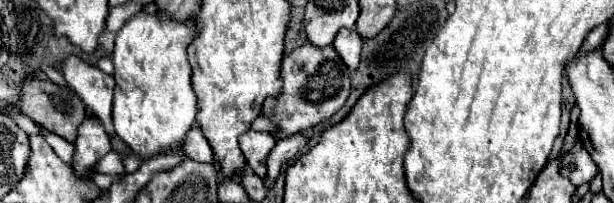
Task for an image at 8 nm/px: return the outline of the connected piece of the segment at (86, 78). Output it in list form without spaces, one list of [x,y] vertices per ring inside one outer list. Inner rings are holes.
[[[68,55],[58,67],[66,83],[82,97],[86,107],[100,117],[106,131],[112,135],[114,151],[128,151],[128,147],[112,133],[112,95],[114,77],[102,73],[98,67],[84,63],[76,55]]]

